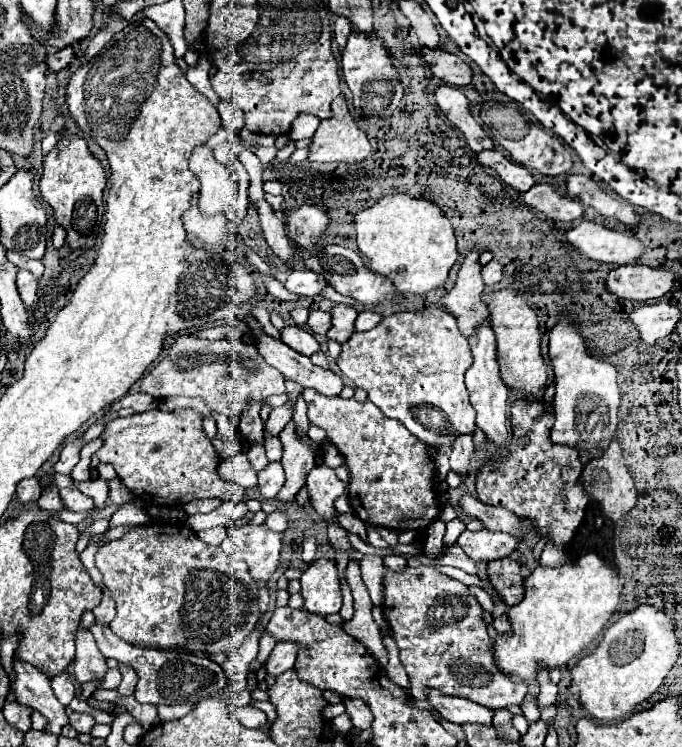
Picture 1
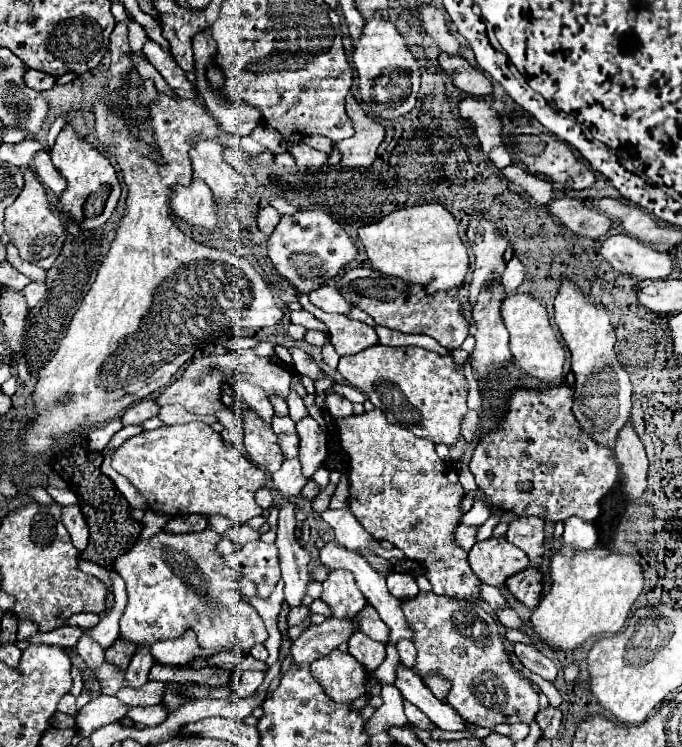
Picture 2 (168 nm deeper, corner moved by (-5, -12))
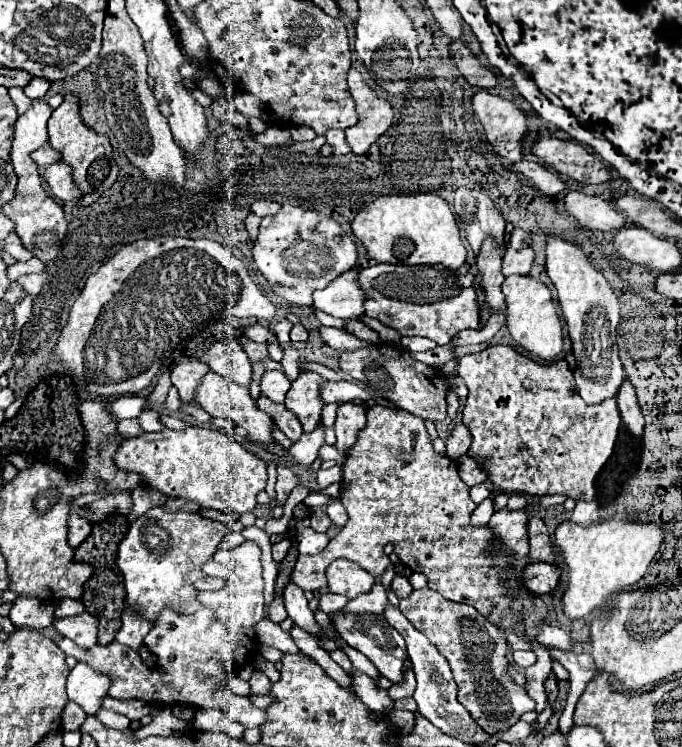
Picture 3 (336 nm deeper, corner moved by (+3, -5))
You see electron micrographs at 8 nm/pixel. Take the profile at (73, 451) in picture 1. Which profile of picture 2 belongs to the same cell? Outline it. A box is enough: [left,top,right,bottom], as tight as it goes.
[86,418,122,452]

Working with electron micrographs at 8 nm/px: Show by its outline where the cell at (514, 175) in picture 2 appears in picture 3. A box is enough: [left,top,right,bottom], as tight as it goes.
[514,159,566,195]

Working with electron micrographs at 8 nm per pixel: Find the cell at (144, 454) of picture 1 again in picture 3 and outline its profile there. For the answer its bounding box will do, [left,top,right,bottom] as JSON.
[114,427,266,513]

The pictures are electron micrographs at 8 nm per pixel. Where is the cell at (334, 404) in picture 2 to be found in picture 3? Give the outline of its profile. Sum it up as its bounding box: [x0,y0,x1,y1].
[336,403,366,451]

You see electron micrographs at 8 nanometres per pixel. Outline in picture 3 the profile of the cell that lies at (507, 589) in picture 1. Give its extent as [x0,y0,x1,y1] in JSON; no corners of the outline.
[524,563,560,593]

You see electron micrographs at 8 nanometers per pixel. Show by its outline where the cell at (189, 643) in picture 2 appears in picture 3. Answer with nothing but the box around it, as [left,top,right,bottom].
[54,541,266,727]

